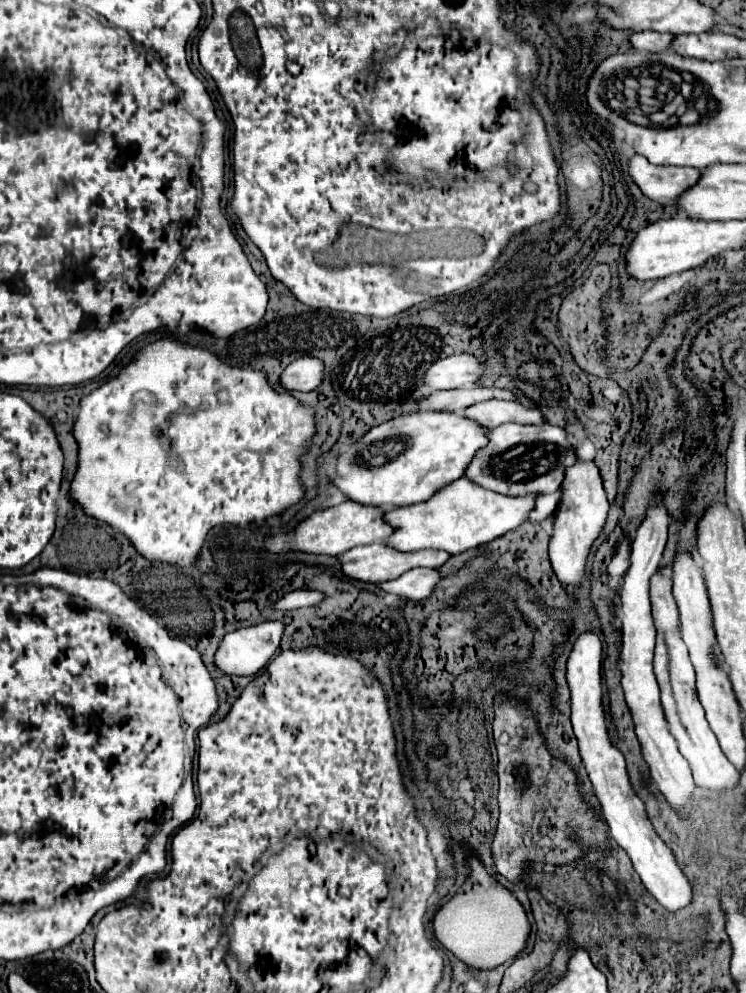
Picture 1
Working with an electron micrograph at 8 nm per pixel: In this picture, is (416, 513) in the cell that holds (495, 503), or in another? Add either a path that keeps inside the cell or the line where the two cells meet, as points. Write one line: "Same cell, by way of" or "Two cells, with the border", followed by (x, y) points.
Same cell, by way of (491, 507), (470, 501)

